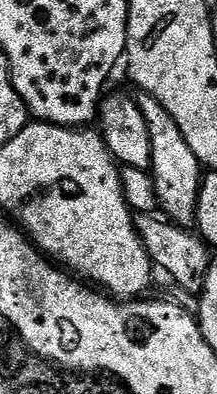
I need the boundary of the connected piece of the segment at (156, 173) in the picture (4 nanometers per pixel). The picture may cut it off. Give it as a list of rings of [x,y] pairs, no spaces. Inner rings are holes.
[[[142,94],[137,97],[137,102],[144,114],[144,122],[148,122],[148,138],[152,142],[152,162],[148,171],[154,182],[154,193],[157,195],[159,209],[164,210],[167,213],[164,214],[173,223],[180,226],[191,225],[197,217],[201,164],[184,141],[176,122],[172,121],[172,114],[168,114],[168,110],[164,110],[164,106],[156,102],[156,98]]]

